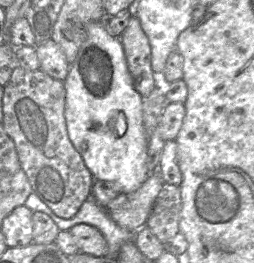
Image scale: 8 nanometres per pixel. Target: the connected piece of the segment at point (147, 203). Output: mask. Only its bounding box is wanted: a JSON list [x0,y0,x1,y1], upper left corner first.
[108,171,163,233]

